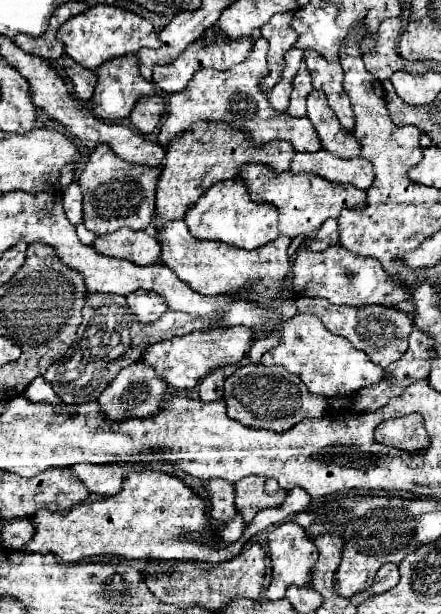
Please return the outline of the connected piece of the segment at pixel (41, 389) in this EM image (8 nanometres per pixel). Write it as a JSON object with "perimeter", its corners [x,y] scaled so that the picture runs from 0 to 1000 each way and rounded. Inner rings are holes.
{"perimeter":[[[84,612],[84,616],[61,629],[57,645],[61,645],[70,655],[111,655],[111,658],[125,658],[129,668],[143,668],[143,661],[147,661],[147,668],[152,668],[152,664],[170,664],[166,658],[138,655],[134,645],[120,638],[116,625],[107,625],[107,622],[98,619],[98,612]]]}

